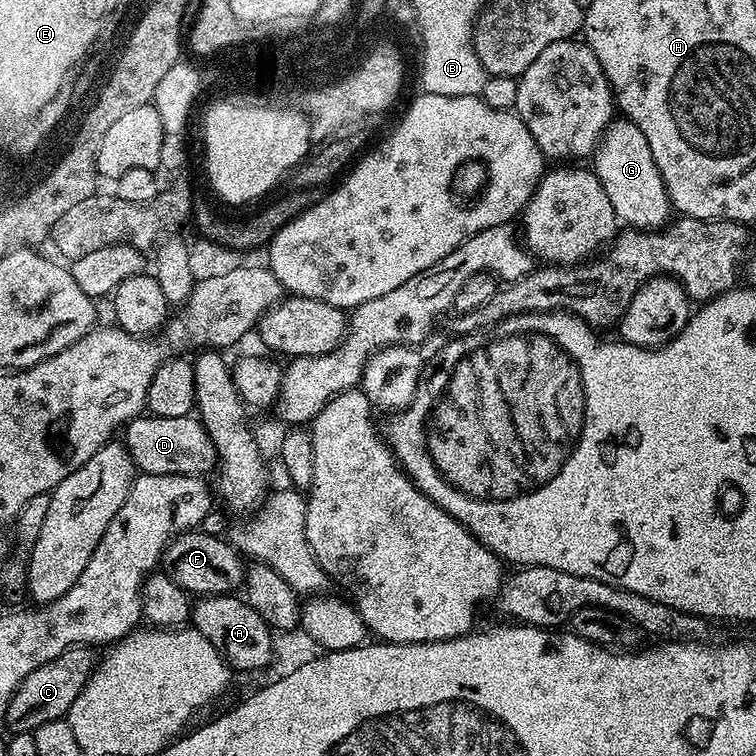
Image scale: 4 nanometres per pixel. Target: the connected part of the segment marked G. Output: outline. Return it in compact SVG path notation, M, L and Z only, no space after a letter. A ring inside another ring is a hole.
M613 119L596 145L595 160L596 177L601 180L602 190L606 190L606 198L610 198L610 206L614 206L621 225L632 230L659 230L669 223L674 209L668 200L664 179L654 162L650 142L646 142L646 134L638 130L633 120Z

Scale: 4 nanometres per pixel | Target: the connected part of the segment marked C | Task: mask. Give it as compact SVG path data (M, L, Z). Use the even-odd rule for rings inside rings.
M86 646L70 648L59 655L58 658L52 659L40 667L36 667L35 670L23 680L18 691L10 698L8 709L3 717L6 723L12 727L11 731L13 733L33 731L39 725L44 725L48 721L63 719L67 715L70 706L73 705L76 697L80 696L86 682L92 675L92 669L96 665L96 656L95 654L93 656L91 652L93 651Z

